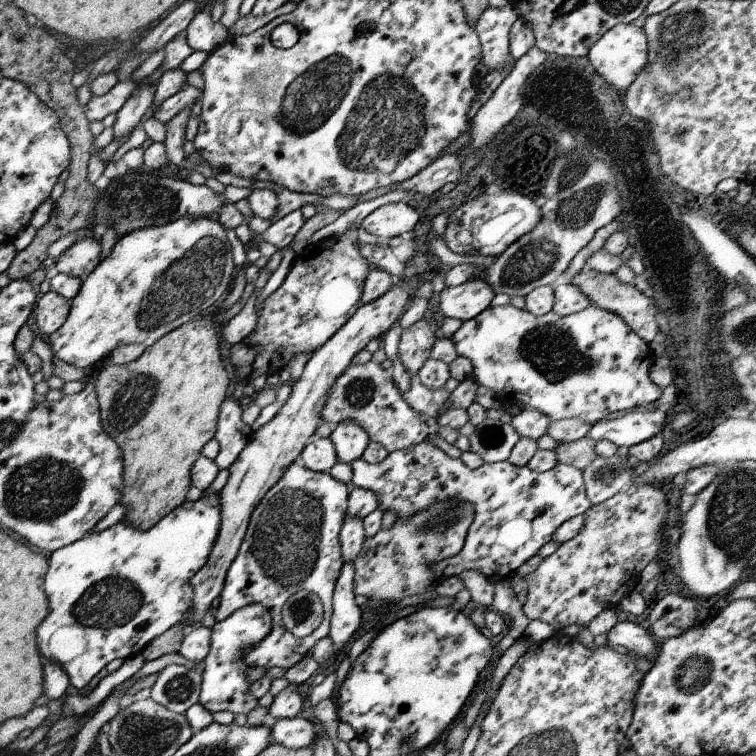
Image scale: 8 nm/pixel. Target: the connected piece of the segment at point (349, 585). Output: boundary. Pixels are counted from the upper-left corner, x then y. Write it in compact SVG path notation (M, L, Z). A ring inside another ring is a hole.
M344 563L342 565L340 576L335 584L333 592L333 613L331 616L331 623L329 626L329 637L335 646L333 656L322 664L326 668L326 664L332 660L338 660L340 650L352 634L356 632L360 626L362 606L356 604L355 590L353 585L355 568L353 563Z

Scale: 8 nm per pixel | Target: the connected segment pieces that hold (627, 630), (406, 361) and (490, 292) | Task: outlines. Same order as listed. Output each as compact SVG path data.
M632 621L615 624L607 632L609 646L624 646L630 654L647 657L653 662L658 654L659 640L654 638L649 630Z
M424 318L402 331L397 354L408 374L417 374L422 368L436 339L436 333Z
M469 280L457 287L444 287L439 310L444 317L466 322L486 310L494 296L494 289L486 280Z

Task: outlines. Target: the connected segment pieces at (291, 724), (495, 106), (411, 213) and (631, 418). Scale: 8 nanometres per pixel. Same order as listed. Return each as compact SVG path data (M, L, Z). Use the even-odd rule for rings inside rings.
M300 715L269 721L269 724L274 742L289 749L312 747L317 739L314 724Z
M534 46L518 60L515 60L514 66L511 71L504 77L502 84L496 88L492 93L492 96L486 101L486 104L480 108L476 113L476 116L470 121L474 123L472 130L472 139L470 144L471 148L475 149L476 152L486 146L492 138L500 132L512 119L515 118L516 114L520 112L522 106L522 85L524 78L527 77L535 68L538 68L544 60L546 60L547 54L542 52L538 47Z
M405 200L389 203L366 216L360 226L385 242L395 236L410 235L419 220L419 212Z
M670 410L634 412L622 418L598 422L590 427L588 436L593 441L608 439L616 446L631 446L647 441L667 425Z

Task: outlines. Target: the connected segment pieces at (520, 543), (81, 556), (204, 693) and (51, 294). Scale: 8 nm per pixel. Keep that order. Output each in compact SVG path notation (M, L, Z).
M424 441L418 443L417 445L389 453L389 455L384 458L382 462L376 464L368 464L362 457L355 462L351 462L350 466L352 468L353 480L352 482L361 489L366 489L372 491L379 500L378 509L384 512L395 512L398 519L410 518L412 515L415 515L417 512L429 509L435 502L440 503L444 500L447 500L451 503L463 503L463 505L467 504L467 507L464 507L464 511L466 510L465 516L474 516L473 521L471 522L470 528L468 529L465 543L463 546L463 550L461 555L456 556L450 559L444 559L443 561L435 562L431 564L431 571L433 572L434 582L435 584L438 582L442 582L443 580L450 578L451 576L460 576L464 571L477 571L481 575L484 575L488 579L492 580L500 580L509 578L513 575L517 568L520 568L524 562L528 562L532 556L536 556L538 551L546 542L550 542L552 537L555 535L556 530L564 524L567 520L574 518L576 515L585 514L585 512L593 506L593 504L588 500L588 497L585 493L585 486L583 481L583 472L581 469L577 469L576 467L565 465L564 463L558 463L554 468L551 468L548 472L534 472L531 468L528 468L528 465L519 467L510 462L500 461L494 464L481 462L481 465L477 469L468 468L461 460L453 459L446 455L444 451L429 443L428 441Z
M208 490L204 492L204 496L201 499L176 507L174 511L166 515L148 531L139 531L132 525L118 522L105 531L81 538L50 554L51 570L48 571L48 584L46 586L48 586L48 600L52 604L52 616L48 616L48 620L44 620L44 624L40 624L40 652L42 652L44 658L48 658L50 662L58 664L64 670L71 682L72 690L83 692L90 680L109 662L116 660L116 658L122 658L122 660L130 659L131 656L140 654L151 640L154 640L160 634L164 634L171 626L181 623L186 618L186 614L188 614L188 610L191 609L194 602L194 589L190 585L189 580L207 563L208 555L214 546L214 541L220 528L220 521L219 492Z
M262 603L244 605L225 619L218 620L214 627L211 628L211 647L207 658L204 659L206 666L201 672L201 691L199 694L199 703L204 708L207 708L211 713L219 710L230 710L234 715L248 714L254 709L258 700L247 692L250 684L245 680L244 670L249 667L243 662L243 650L253 644L258 644L270 631L271 612Z
M51 290L35 301L36 326L51 335L66 322L70 309L71 301Z

